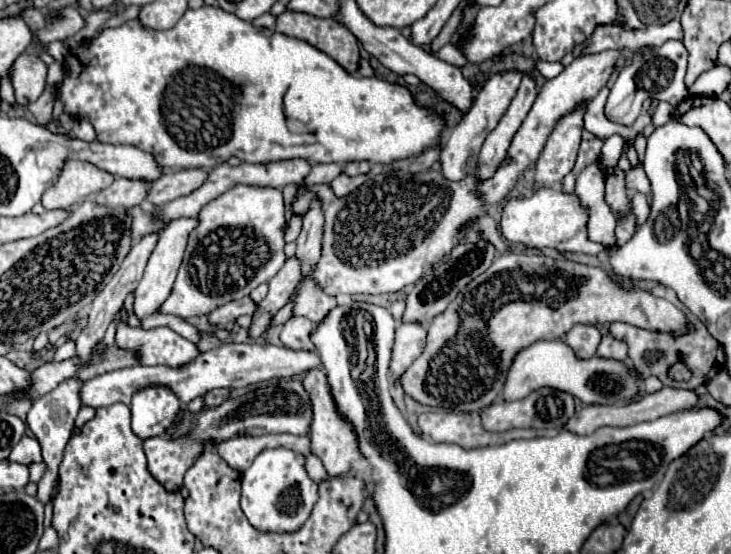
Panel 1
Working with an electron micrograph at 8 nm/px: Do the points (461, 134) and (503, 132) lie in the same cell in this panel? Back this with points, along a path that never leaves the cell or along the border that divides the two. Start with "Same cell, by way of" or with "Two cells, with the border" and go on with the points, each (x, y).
Two cells, with the border (477, 165), (487, 134), (497, 126), (503, 114), (509, 108), (509, 104), (515, 97), (524, 75)

